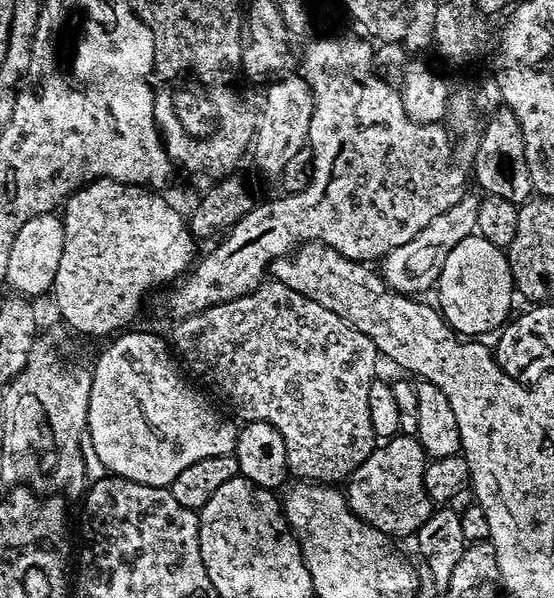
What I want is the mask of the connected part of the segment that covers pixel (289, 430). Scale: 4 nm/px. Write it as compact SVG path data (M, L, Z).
M271 278L262 281L256 289L243 297L237 297L235 300L209 306L203 312L180 319L176 325L171 342L179 358L179 353L181 353L182 359L180 358L180 361L184 363L187 370L187 365L189 365L190 371L188 370L188 373L194 379L202 378L241 417L240 421L242 423L266 422L271 424L271 428L277 429L279 436L283 436L283 444L287 444L288 473L292 477L294 474L294 479L318 484L344 483L355 472L355 468L359 468L359 464L363 464L363 460L367 460L367 456L371 456L371 452L378 445L379 440L371 428L371 412L367 409L367 396L370 392L371 384L378 377L377 362L379 363L379 355L375 344L370 338L363 336L363 332L359 332L354 326L347 324L335 312L328 311L323 305L316 304L313 300L308 299L307 296L302 296L299 292L295 292L294 289L287 288L285 284L277 281L277 279Z

